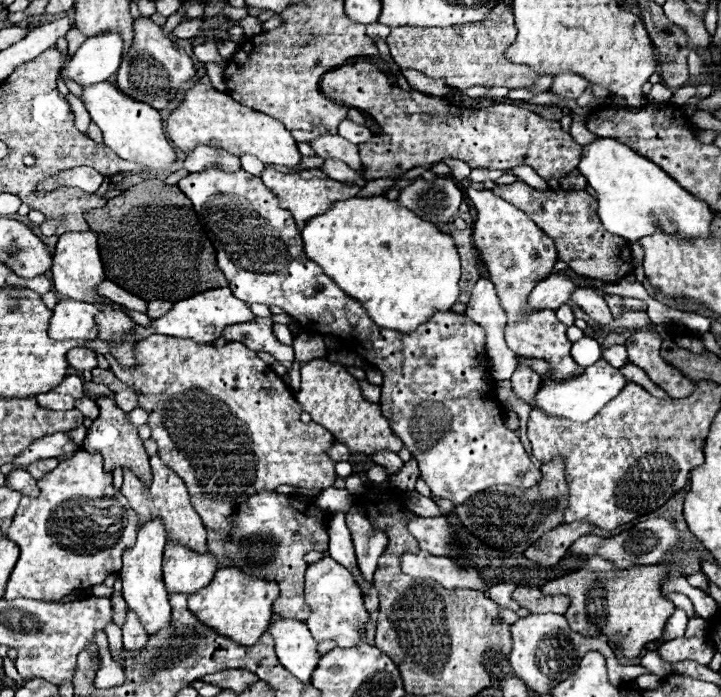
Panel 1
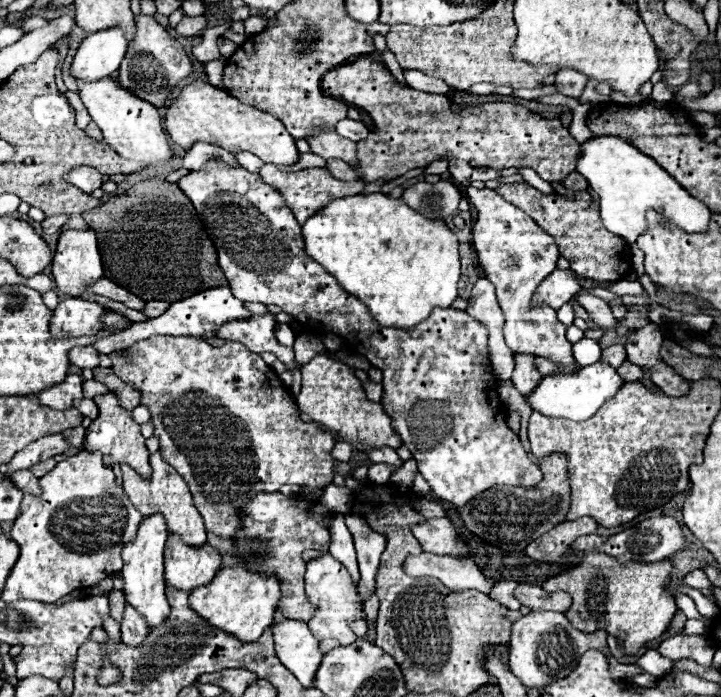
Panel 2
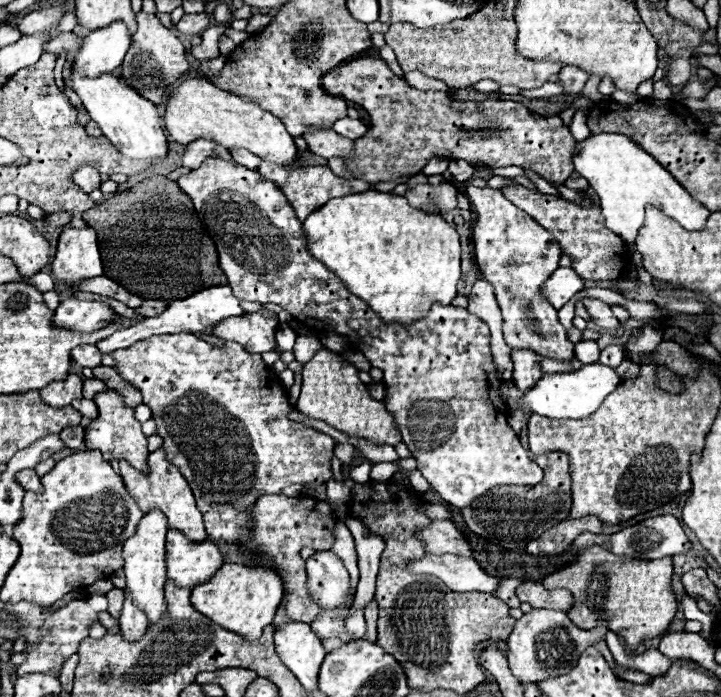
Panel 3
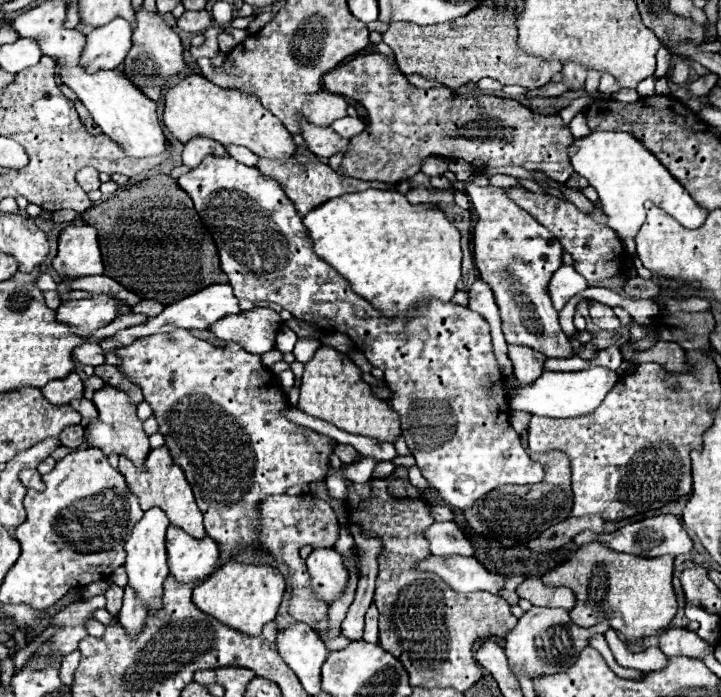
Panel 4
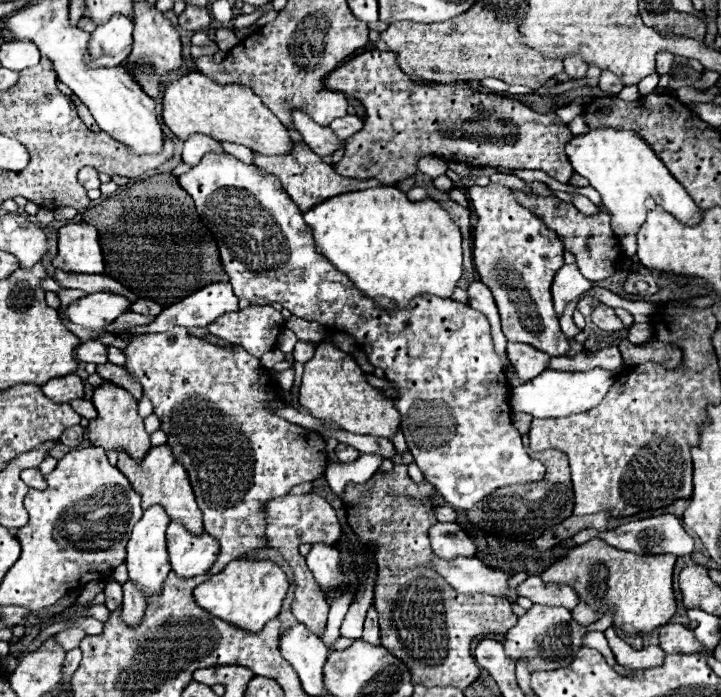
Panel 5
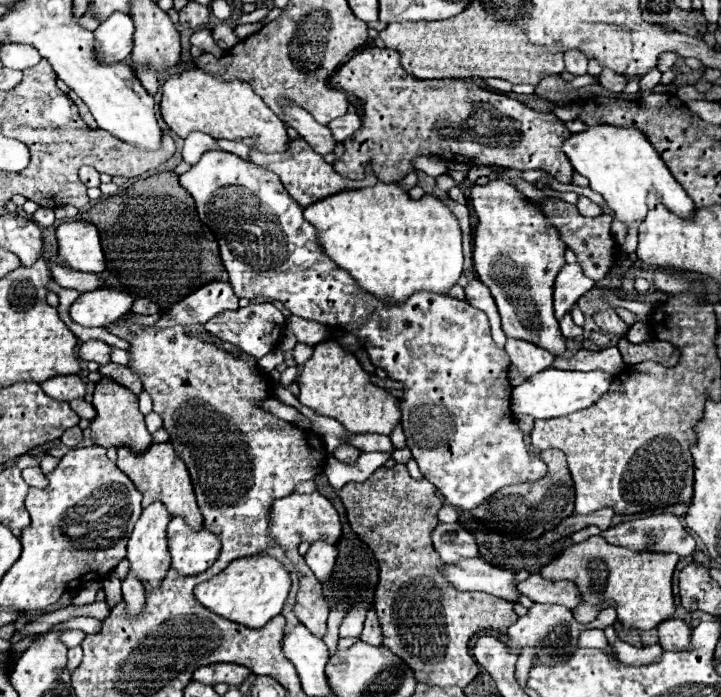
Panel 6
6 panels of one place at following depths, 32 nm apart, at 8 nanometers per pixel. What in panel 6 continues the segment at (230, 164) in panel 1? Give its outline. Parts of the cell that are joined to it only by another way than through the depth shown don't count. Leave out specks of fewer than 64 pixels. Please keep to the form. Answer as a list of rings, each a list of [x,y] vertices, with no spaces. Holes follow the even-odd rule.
[[[190,132],[190,136],[184,140],[184,148],[182,148],[184,162],[196,164],[200,160],[200,156],[212,148],[218,148],[212,136],[202,134],[202,132]]]

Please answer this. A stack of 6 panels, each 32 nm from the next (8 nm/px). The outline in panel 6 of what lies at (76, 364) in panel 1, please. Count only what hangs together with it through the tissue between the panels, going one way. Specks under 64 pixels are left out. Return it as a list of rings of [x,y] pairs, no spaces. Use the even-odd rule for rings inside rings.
[[[88,340],[80,346],[80,358],[86,362],[98,362],[98,364],[108,364],[110,362],[110,352],[112,346],[102,342],[102,340]]]

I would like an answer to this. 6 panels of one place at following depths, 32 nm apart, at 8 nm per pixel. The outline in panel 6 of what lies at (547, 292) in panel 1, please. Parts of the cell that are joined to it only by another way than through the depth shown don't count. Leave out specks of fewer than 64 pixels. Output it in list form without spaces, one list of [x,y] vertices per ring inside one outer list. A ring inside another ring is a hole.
[[[578,262],[566,264],[558,272],[556,284],[554,284],[554,312],[556,312],[556,318],[562,320],[564,314],[570,310],[570,306],[574,306],[578,302],[578,298],[582,294],[590,292],[594,286],[596,286],[596,282],[590,280],[582,272],[582,266]]]

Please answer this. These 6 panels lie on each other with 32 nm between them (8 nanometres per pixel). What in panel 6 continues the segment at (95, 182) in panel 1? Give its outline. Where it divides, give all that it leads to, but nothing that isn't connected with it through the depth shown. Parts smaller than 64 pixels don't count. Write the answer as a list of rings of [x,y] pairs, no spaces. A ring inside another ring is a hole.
[[[82,166],[80,168],[80,180],[88,184],[88,188],[98,188],[100,186],[100,174],[92,166]]]

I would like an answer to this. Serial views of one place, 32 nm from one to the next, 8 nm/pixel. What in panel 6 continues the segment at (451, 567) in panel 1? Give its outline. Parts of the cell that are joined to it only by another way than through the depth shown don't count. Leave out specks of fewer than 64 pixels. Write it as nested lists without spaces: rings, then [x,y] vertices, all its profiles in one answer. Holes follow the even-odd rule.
[[[480,558],[460,560],[458,564],[444,564],[442,572],[460,592],[486,592],[508,602],[518,602],[522,596],[514,584],[514,570],[492,566]]]

